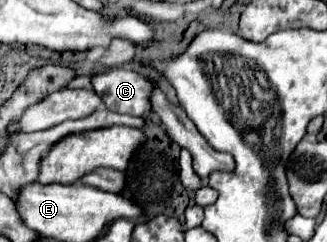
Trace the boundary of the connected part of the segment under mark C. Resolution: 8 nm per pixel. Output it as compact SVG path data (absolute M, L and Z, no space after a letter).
M115 67L93 77L93 89L103 99L105 107L115 113L145 117L151 113L151 95L155 81L133 69Z

